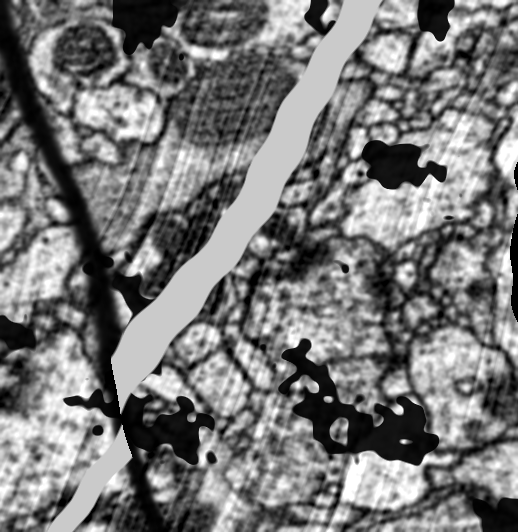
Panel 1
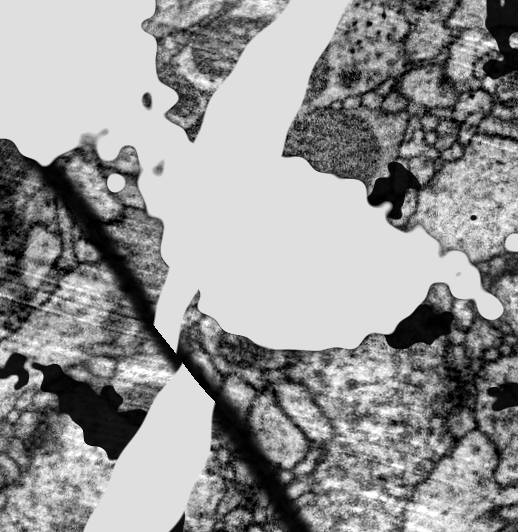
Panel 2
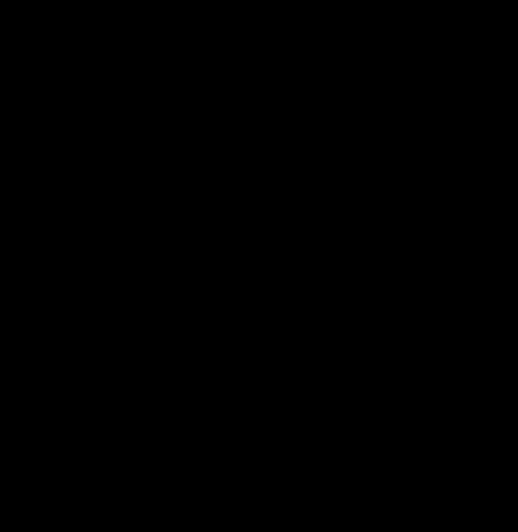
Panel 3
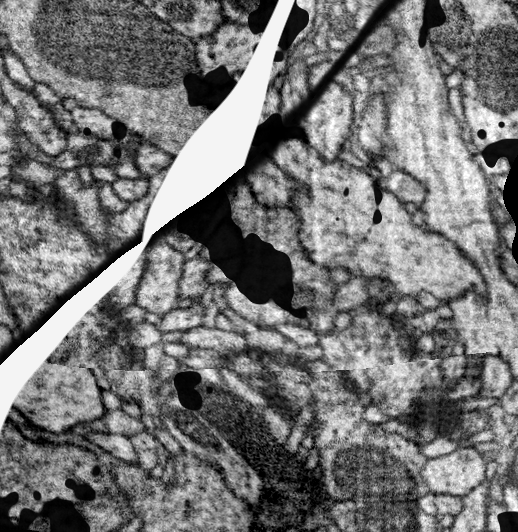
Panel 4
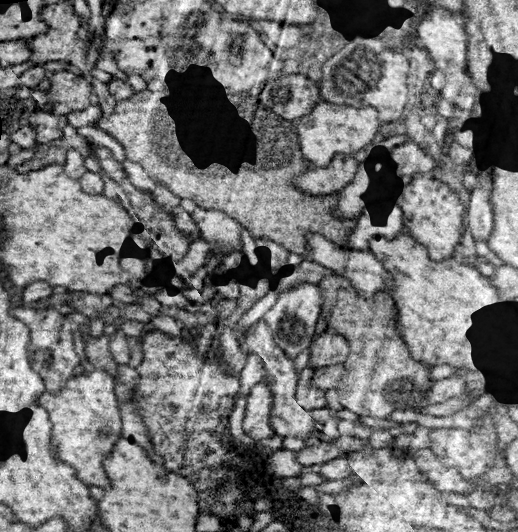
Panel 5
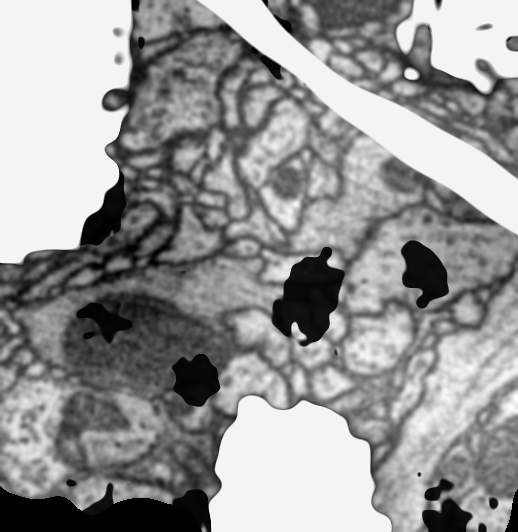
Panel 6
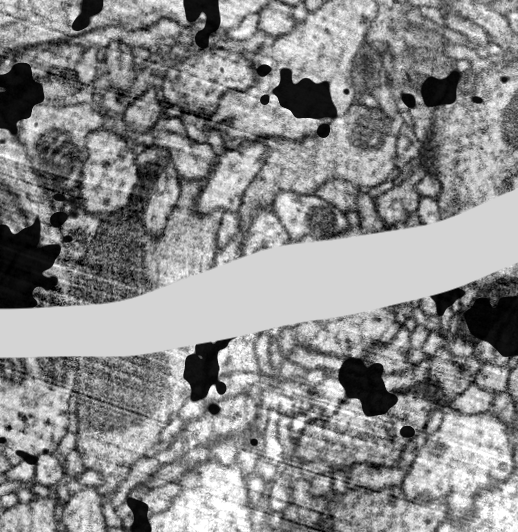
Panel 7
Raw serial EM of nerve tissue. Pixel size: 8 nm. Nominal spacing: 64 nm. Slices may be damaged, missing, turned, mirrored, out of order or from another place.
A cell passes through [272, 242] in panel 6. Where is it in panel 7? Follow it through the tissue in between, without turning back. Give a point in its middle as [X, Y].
[266, 228]

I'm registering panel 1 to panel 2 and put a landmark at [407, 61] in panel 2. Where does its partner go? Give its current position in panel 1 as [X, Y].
[384, 30]

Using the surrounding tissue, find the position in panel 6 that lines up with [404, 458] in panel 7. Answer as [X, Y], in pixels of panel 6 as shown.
[155, 47]

